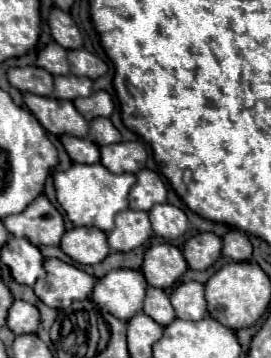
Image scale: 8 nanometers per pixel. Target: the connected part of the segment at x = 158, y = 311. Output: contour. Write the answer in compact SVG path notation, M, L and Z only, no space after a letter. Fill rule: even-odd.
M155 287L147 289L147 297L145 297L145 303L143 303L143 313L149 315L161 327L169 325L169 321L175 319L175 311L171 307L171 301L169 301L167 293L163 289L155 289Z

